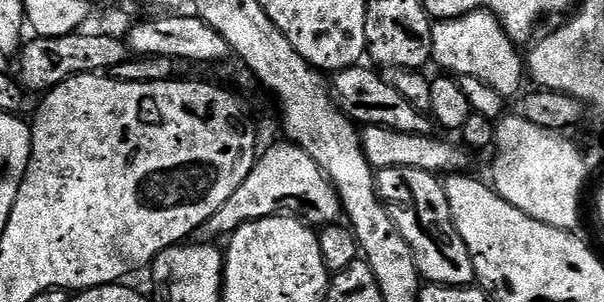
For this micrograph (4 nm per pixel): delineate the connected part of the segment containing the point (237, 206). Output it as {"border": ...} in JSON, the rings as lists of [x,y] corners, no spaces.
{"border":[[[292,142],[284,143],[260,153],[251,174],[247,174],[239,190],[235,190],[235,194],[231,194],[231,198],[227,198],[214,214],[211,227],[215,231],[232,234],[246,220],[262,220],[265,216],[282,214],[295,216],[310,226],[327,225],[342,219],[341,200],[329,177],[304,148]]]}

